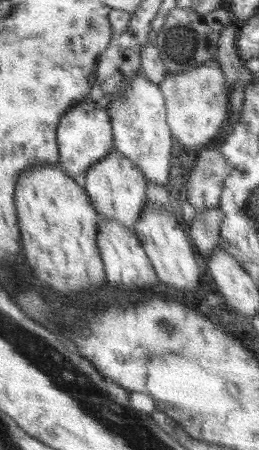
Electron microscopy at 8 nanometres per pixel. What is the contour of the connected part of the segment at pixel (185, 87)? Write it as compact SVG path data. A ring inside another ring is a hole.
M217 55L201 63L195 69L181 73L170 73L159 83L166 105L166 122L173 137L185 149L193 146L207 146L218 136L221 123L227 119L229 95L225 87L225 75L217 61Z

